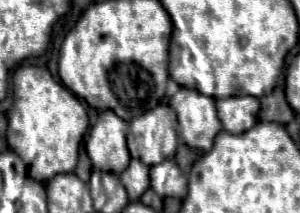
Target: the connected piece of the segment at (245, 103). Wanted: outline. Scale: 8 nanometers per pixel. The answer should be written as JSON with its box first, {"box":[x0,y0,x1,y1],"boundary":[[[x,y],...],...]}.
{"box":[216,97,260,133],"boundary":[[[224,97],[216,99],[216,109],[224,131],[244,133],[256,125],[260,101],[256,97]]]}

